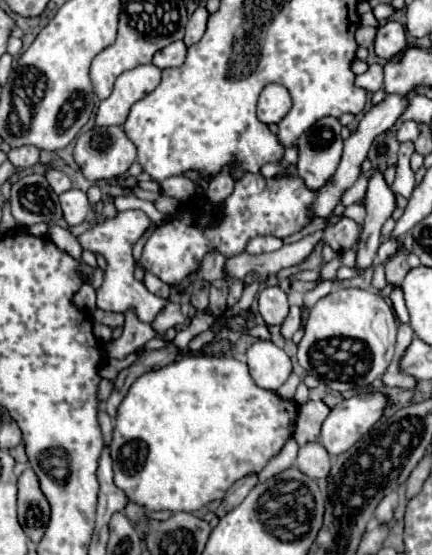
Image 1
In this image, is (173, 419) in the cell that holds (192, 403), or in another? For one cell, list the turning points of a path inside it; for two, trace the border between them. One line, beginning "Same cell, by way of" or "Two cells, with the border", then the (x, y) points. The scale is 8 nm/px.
Same cell, by way of (186, 413)

